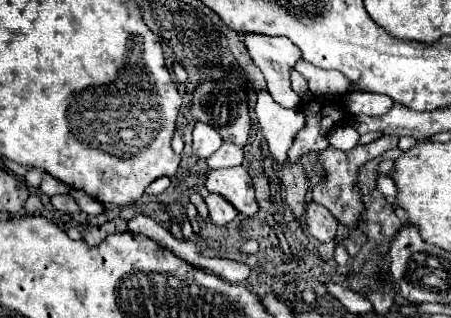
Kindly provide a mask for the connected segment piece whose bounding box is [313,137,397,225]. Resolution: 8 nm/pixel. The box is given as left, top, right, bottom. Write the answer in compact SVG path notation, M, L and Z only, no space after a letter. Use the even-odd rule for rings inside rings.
M381 137L379 141L373 141L369 145L357 145L351 151L339 151L339 149L333 149L333 147L323 149L319 153L319 157L321 157L321 165L327 171L327 177L313 187L313 201L327 207L341 223L357 225L359 215L361 215L361 197L359 197L359 191L357 191L357 185L355 185L357 171L367 161L379 157L381 153L385 153L387 149L393 149L393 147L397 147L397 137ZM385 141L391 141L391 143L385 143Z

